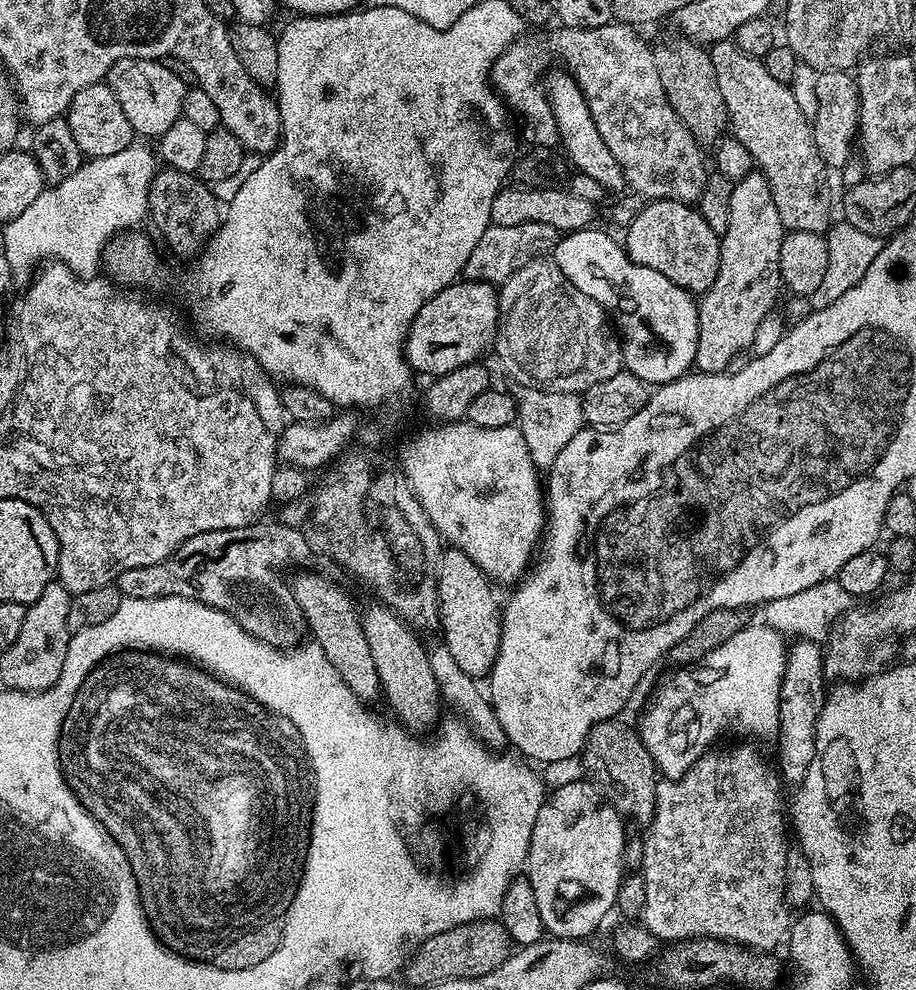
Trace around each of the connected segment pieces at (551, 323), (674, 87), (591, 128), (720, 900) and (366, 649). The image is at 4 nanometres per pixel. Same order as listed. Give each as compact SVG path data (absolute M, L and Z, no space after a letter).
M541 258L522 266L522 270L518 270L510 279L499 285L498 295L500 297L500 317L496 323L494 353L496 352L497 358L500 359L501 366L508 371L509 381L512 384L521 384L527 388L540 388L543 392L574 392L582 394L590 386L595 386L598 382L606 382L606 378L614 378L614 374L618 374L624 368L622 340L610 323L609 313L605 312L598 302L594 302L594 298L582 294L582 290L578 290L578 286L574 286L574 282L570 282L566 278L566 274L562 274L562 270L558 270L555 259Z
M672 30L669 36L655 41L652 53L658 66L658 78L662 78L662 90L666 90L670 106L674 106L674 114L678 114L697 144L715 145L725 135L729 123L728 111L722 102L722 90L718 90L718 77L714 74L711 51L705 45Z
M553 71L547 77L549 80L548 84L546 83L546 95L550 110L554 114L559 141L562 144L564 142L565 150L563 149L563 151L566 153L571 167L576 172L594 178L594 182L602 182L605 193L623 193L626 181L618 158L614 158L614 154L610 154L610 146L606 146L606 142L602 142L602 134L598 134L598 126L594 126L594 118L590 114L588 103L584 101L584 95L578 82L567 71L559 71L556 73Z
M740 742L737 748L732 748L728 753L709 750L686 770L676 780L661 779L656 786L656 809L652 820L646 825L644 837L644 867L642 875L648 881L648 893L642 913L642 923L645 930L656 936L660 942L675 942L677 940L695 940L697 936L710 938L711 940L728 940L731 944L740 944L744 948L755 948L757 952L771 953L785 943L790 929L794 923L793 913L790 911L787 898L784 896L786 886L786 856L790 840L784 837L786 830L786 816L780 813L780 786L781 777L777 769L768 764L760 757L760 752L755 748L755 743Z
M301 571L297 575L300 577L291 581L292 593L304 615L307 631L326 658L330 658L330 666L338 670L342 682L346 682L361 700L372 702L375 696L381 695L380 679L370 652L370 642L366 642L366 634L362 630L361 613L358 608L356 612L351 598L334 581L312 571Z

